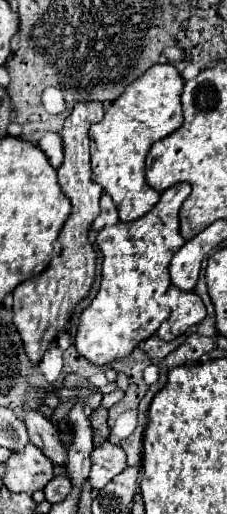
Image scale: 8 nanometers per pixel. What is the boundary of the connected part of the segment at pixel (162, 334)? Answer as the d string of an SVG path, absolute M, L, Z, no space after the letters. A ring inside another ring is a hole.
M171 285L167 291L167 297L171 297L171 301L169 301L171 315L157 329L157 337L163 341L171 341L171 339L183 335L191 325L201 323L207 315L201 297L193 291L183 291L183 289Z

